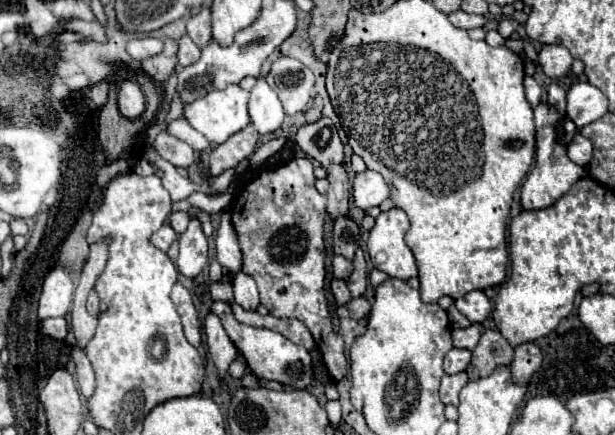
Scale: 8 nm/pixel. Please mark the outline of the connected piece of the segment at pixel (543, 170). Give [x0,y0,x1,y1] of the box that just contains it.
[521,102,587,210]

